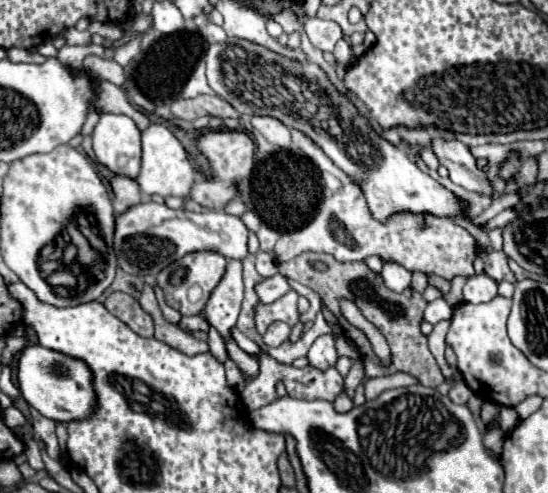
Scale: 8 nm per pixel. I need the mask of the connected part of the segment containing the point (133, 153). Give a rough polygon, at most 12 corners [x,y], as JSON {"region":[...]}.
{"region":[[103,113],[93,131],[97,161],[137,179],[141,131],[127,115]]}

